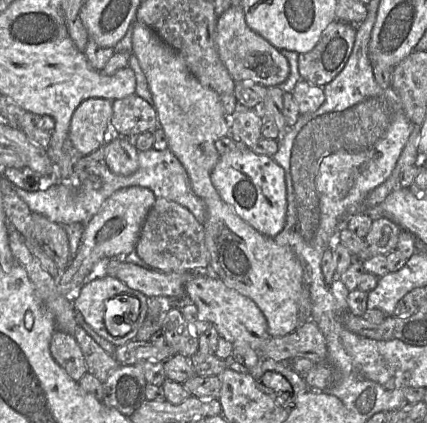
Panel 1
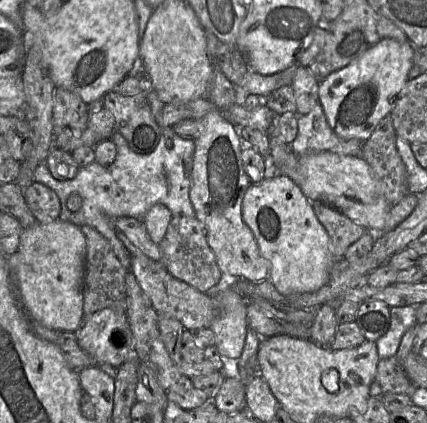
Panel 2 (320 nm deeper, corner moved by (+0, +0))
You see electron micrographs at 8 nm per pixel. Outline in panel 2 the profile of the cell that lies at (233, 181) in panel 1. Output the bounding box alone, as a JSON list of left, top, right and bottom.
[242,175,336,296]

